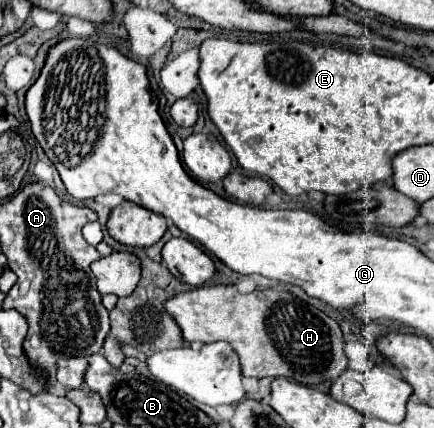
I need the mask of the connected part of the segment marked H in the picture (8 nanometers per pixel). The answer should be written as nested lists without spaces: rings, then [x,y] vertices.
[[[210,284],[168,298],[164,308],[180,326],[186,342],[228,342],[240,358],[244,376],[284,376],[300,384],[306,382],[308,386],[316,386],[324,380],[334,380],[348,366],[348,358],[342,350],[344,340],[340,326],[292,292],[268,288],[240,294],[234,284]]]

